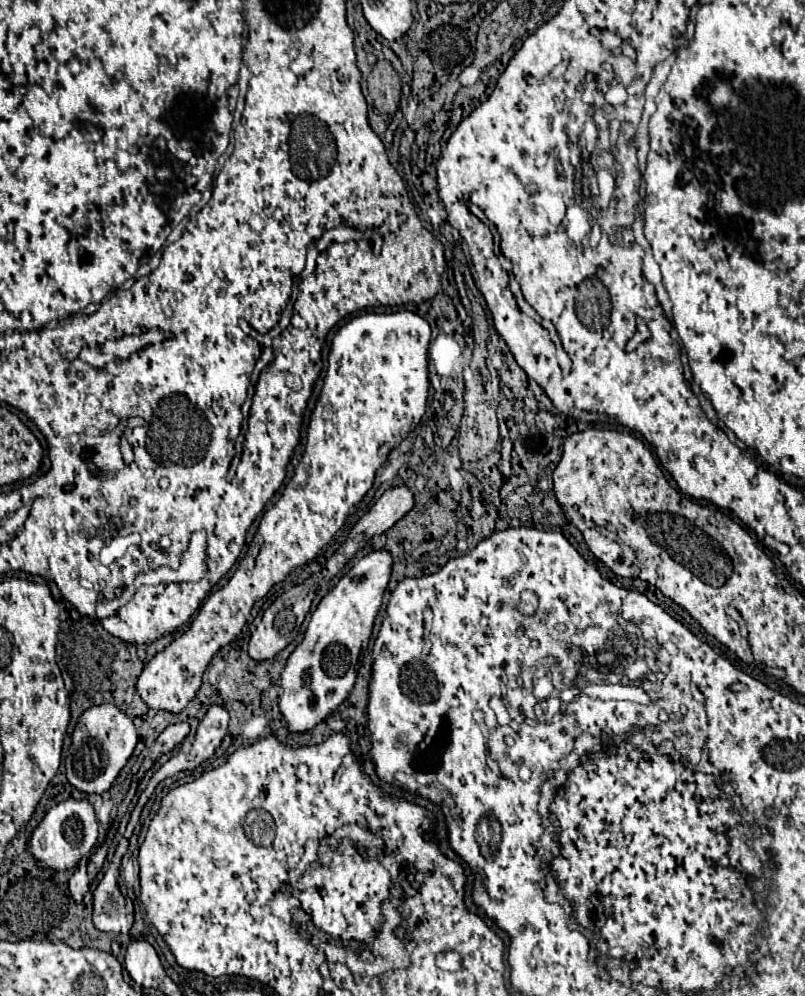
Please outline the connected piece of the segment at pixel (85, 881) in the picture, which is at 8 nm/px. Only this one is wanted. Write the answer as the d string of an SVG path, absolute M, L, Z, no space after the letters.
M79 866L79 868L75 870L75 874L71 876L71 880L69 880L71 898L73 898L77 904L81 904L81 902L83 902L83 896L89 892L89 884L91 884L91 880L89 880L87 868L85 868L85 866Z

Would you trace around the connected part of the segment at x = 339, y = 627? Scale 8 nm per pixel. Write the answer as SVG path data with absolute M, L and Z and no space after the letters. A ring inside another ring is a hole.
M369 552L315 608L301 644L291 652L279 678L279 710L291 732L307 732L309 728L315 728L321 720L325 720L325 716L337 710L353 690L357 664L369 644L389 576L389 552Z

